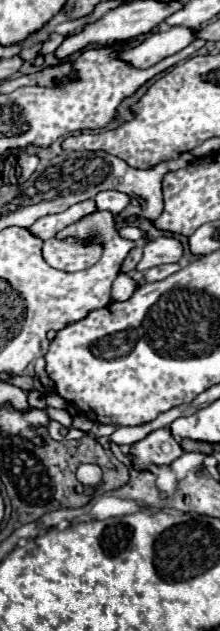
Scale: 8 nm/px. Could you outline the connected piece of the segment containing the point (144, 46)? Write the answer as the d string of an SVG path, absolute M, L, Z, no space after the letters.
M171 27L167 31L153 31L153 33L147 33L139 41L139 45L117 51L117 57L137 69L147 69L159 63L163 57L179 53L195 39L197 39L197 31L187 27Z

